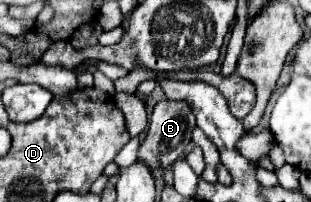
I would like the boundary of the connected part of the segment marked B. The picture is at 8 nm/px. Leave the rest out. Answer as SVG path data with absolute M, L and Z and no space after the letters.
M162 100L154 106L146 138L138 150L138 160L146 162L150 168L166 168L168 164L182 158L184 148L192 142L192 130L196 128L196 116L192 106L184 100Z

